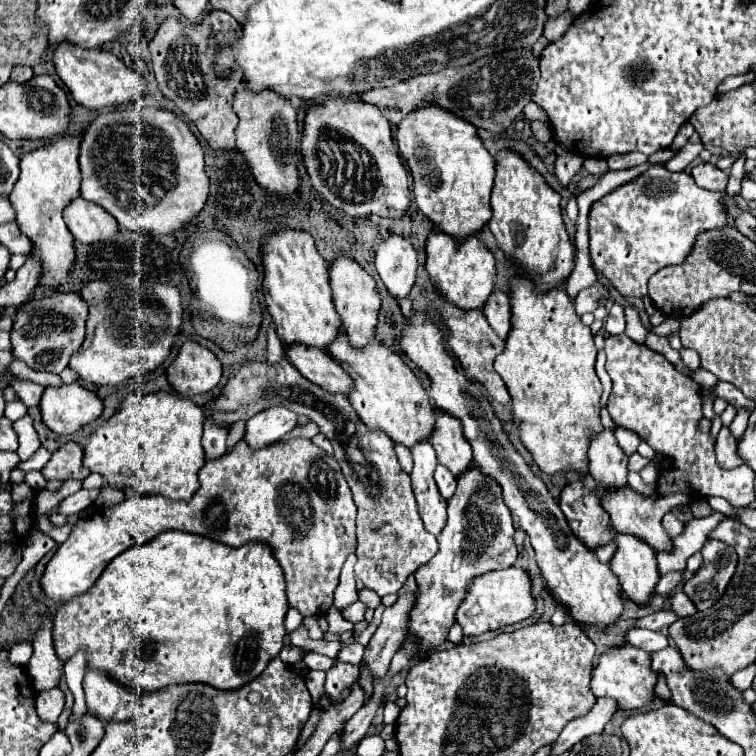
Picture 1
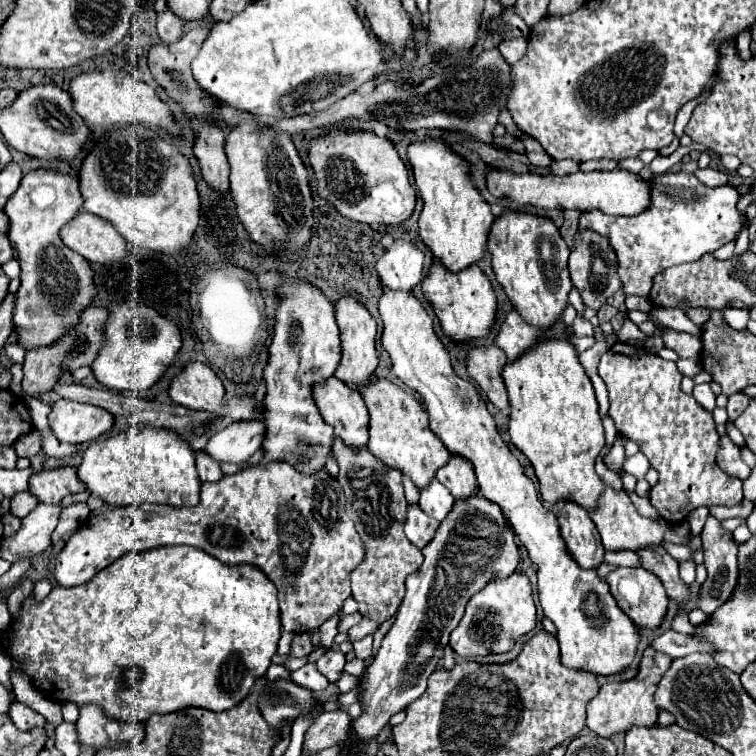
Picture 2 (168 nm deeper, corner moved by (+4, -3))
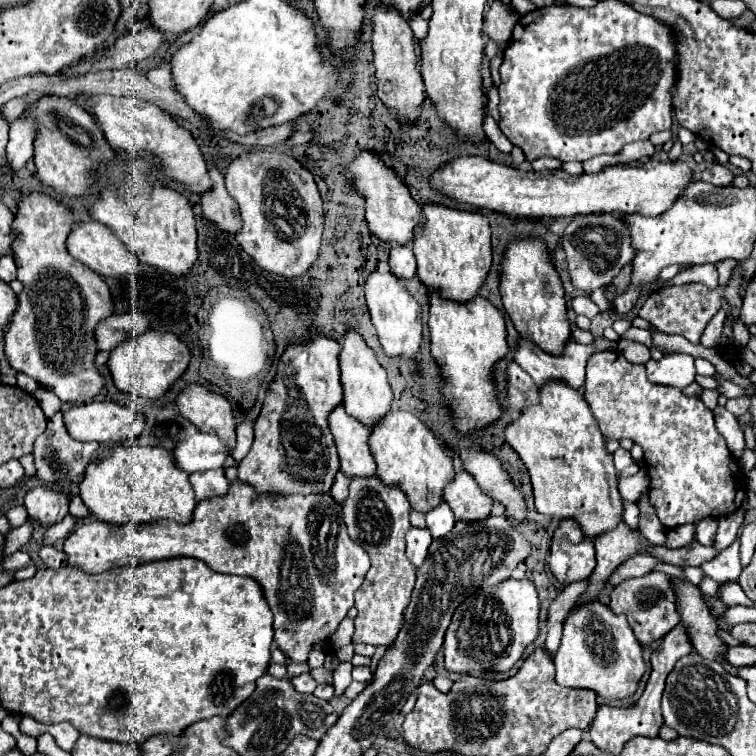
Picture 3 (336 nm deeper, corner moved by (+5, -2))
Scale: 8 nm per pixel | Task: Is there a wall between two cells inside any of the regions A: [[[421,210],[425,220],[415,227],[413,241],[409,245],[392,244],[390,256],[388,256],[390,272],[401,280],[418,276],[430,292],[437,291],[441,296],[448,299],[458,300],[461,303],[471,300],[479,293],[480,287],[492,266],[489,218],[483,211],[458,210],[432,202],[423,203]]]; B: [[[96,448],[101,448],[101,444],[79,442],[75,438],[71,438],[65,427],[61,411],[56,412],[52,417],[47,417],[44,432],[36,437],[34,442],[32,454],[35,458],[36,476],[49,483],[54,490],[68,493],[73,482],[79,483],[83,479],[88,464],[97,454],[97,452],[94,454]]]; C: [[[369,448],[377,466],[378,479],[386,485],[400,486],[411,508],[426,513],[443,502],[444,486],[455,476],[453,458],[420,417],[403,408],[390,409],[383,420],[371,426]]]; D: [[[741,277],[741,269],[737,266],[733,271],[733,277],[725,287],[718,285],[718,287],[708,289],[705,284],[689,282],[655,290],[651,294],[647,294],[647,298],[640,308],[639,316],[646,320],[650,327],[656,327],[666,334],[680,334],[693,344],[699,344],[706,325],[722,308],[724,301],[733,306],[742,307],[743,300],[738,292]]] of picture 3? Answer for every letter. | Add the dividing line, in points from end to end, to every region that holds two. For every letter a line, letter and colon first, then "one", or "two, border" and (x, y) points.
A: two, border (410, 244), (415, 257), (417, 275)
B: one
C: one
D: one

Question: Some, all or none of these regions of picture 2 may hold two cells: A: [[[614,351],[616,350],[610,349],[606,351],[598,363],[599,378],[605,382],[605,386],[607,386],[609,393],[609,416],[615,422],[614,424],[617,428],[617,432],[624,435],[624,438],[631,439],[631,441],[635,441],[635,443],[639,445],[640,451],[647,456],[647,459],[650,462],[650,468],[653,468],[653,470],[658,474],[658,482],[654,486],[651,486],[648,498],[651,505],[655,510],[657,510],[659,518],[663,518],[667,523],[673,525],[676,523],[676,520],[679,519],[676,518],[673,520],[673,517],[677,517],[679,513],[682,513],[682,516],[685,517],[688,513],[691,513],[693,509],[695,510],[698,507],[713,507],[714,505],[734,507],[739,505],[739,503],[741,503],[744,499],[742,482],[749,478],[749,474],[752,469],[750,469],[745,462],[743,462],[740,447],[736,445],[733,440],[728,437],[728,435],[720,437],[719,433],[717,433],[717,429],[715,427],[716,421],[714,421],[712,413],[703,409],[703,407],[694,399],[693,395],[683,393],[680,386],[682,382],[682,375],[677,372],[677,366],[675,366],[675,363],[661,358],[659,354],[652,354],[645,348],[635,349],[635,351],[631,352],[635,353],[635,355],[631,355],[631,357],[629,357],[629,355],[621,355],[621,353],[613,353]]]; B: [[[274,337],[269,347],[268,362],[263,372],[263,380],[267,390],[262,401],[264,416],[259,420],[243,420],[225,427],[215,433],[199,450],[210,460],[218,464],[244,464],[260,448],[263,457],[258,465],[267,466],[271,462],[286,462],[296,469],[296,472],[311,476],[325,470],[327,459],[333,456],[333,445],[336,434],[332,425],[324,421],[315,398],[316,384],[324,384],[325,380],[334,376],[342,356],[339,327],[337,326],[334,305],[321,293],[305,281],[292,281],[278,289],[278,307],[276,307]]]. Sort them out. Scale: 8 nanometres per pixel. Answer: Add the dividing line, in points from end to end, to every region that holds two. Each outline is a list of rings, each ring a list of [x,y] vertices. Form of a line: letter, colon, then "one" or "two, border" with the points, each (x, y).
A: two, border (721, 437), (715, 456), (716, 462), (728, 474), (736, 476), (741, 482)
B: two, border (261, 418), (264, 434), (260, 447)

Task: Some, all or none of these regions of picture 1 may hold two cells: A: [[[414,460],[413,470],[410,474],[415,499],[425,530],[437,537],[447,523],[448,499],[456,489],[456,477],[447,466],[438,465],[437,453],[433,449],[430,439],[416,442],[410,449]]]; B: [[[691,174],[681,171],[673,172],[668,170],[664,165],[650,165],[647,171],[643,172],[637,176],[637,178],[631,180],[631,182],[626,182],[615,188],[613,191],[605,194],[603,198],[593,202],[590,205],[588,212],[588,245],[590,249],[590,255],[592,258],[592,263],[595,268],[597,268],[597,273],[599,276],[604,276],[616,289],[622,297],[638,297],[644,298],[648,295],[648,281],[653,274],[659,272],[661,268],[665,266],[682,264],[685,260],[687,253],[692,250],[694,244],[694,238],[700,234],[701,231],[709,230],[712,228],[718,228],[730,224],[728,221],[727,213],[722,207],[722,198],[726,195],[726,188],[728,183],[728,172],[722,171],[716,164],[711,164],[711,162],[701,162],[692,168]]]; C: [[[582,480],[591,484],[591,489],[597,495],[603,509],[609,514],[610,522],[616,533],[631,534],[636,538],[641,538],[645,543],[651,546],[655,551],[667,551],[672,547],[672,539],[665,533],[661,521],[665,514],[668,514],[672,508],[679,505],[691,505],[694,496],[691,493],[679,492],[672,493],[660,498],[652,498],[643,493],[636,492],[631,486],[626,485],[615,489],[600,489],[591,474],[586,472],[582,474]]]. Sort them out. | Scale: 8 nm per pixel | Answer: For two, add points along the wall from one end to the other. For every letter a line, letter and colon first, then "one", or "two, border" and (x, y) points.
A: two, border (437, 464), (433, 472), (433, 479), (439, 493), (447, 501)
B: two, border (691, 173), (693, 179), (702, 187), (725, 193)
C: one

